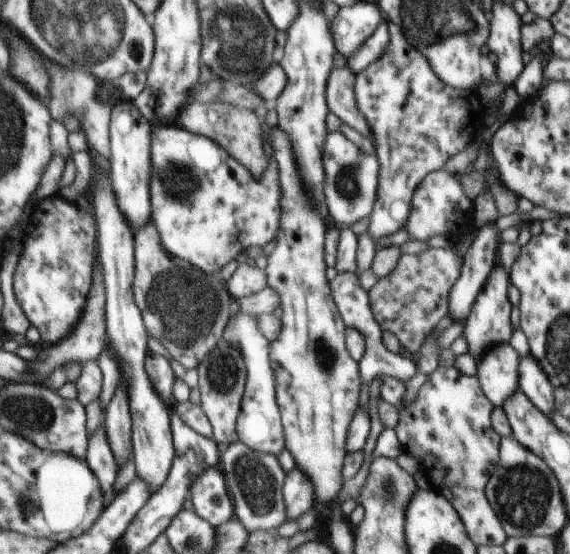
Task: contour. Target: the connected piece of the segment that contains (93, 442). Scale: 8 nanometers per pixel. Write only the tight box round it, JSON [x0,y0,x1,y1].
[85,427,119,505]

